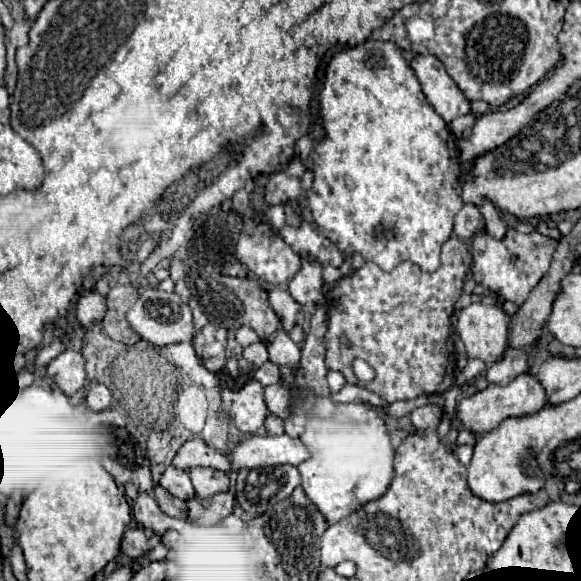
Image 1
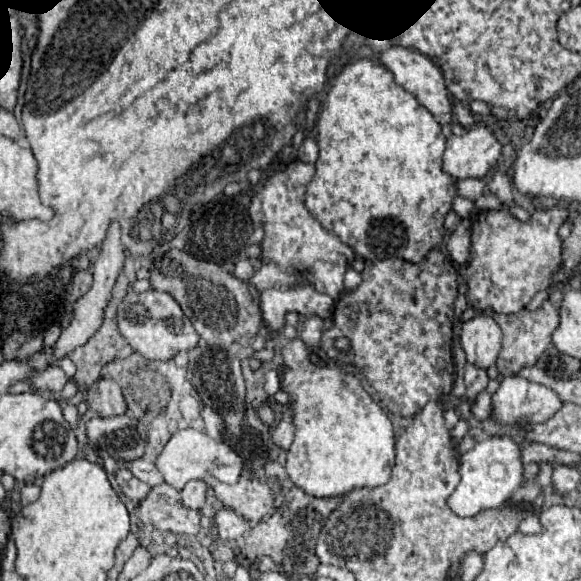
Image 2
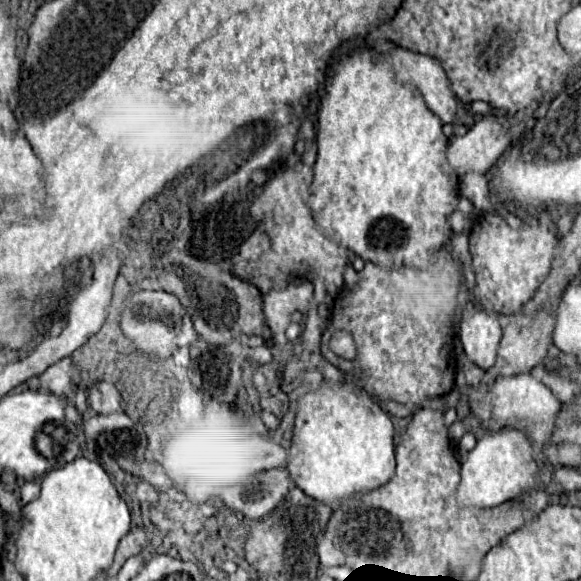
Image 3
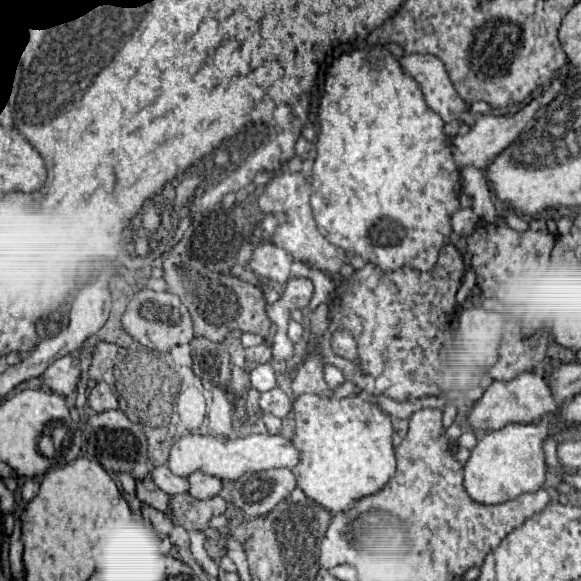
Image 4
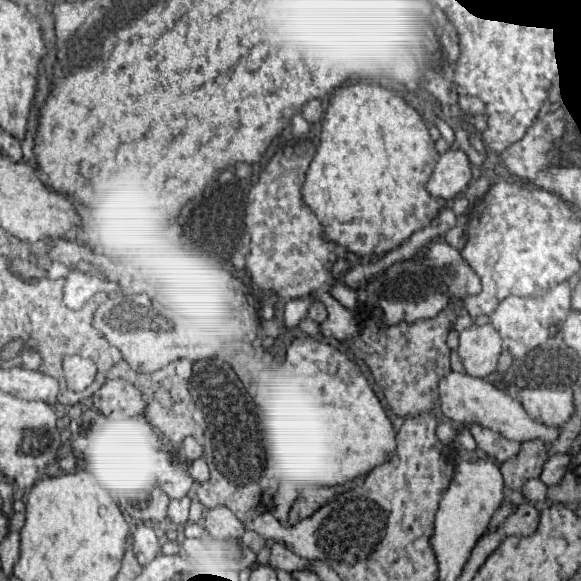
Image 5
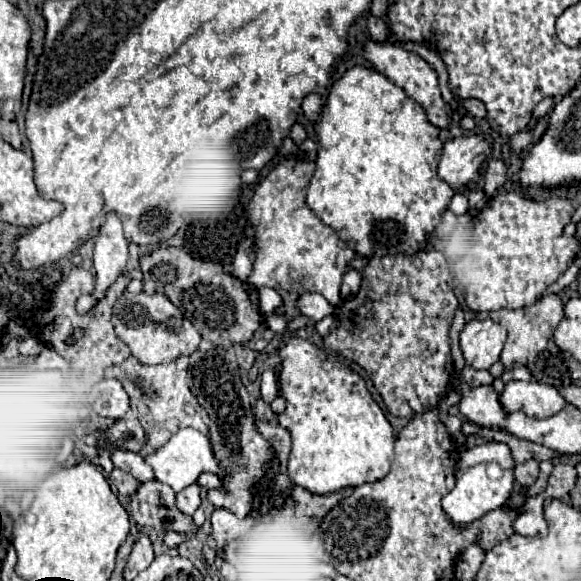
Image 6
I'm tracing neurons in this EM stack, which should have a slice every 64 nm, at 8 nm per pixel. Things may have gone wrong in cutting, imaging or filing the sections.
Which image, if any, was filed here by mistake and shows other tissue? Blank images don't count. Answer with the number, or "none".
none

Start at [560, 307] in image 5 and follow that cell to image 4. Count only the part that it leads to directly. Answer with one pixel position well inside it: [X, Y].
[518, 354]

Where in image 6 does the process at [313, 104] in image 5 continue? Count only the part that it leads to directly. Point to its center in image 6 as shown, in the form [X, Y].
[312, 104]

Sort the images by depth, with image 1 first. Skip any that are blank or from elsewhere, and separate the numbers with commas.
1, 4, 3, 2, 6, 5

